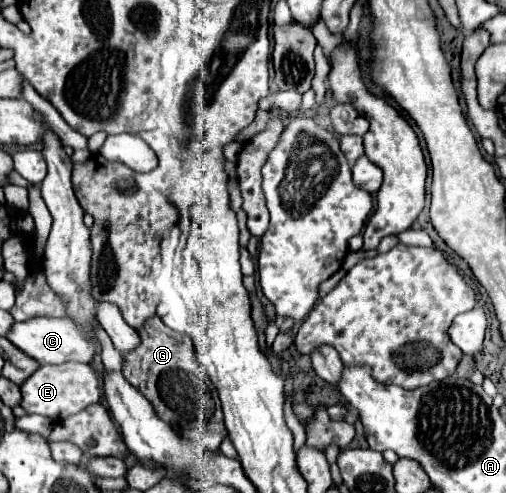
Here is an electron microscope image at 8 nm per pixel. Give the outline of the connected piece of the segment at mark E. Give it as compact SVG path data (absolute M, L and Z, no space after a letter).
M62 363L42 365L22 387L22 407L28 413L40 413L54 421L62 421L72 413L86 409L100 399L100 381L90 365L84 363Z

